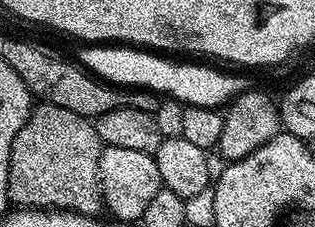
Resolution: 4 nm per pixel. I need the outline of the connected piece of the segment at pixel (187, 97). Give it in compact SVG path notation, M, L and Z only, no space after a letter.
M85 44L79 53L78 56L76 56L77 62L87 71L89 71L92 75L96 76L97 78L101 79L103 82L109 83L111 86L117 86L121 88L128 88L130 87L138 87L140 89L148 89L150 91L154 91L156 93L160 93L162 97L165 98L172 98L175 101L178 101L179 103L187 106L192 107L200 107L200 108L208 108L213 110L219 110L222 108L225 108L226 106L229 106L230 103L232 103L235 99L237 99L240 95L242 95L244 92L251 90L252 83L250 83L249 79L242 76L242 75L236 75L234 73L228 73L226 71L222 71L220 69L216 69L212 66L213 64L207 63L208 65L202 65L200 61L194 61L198 63L184 63L182 61L172 61L169 56L158 54L157 52L145 49L145 48L136 48L132 45L121 45L121 44Z

